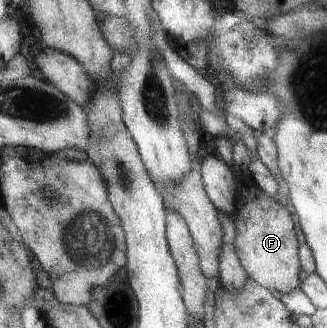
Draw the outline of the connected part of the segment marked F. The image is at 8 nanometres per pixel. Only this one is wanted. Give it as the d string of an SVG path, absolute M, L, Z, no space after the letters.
M251 186L251 190L244 192L241 200L237 201L237 210L239 210L239 218L237 218L237 254L245 266L245 270L249 272L252 280L257 280L265 288L272 290L274 293L280 295L295 292L303 288L303 281L301 281L301 260L299 260L299 238L297 238L297 224L293 220L293 216L289 214L289 210L277 202L271 195L265 193L261 196L256 196L255 192L259 190L259 186Z

